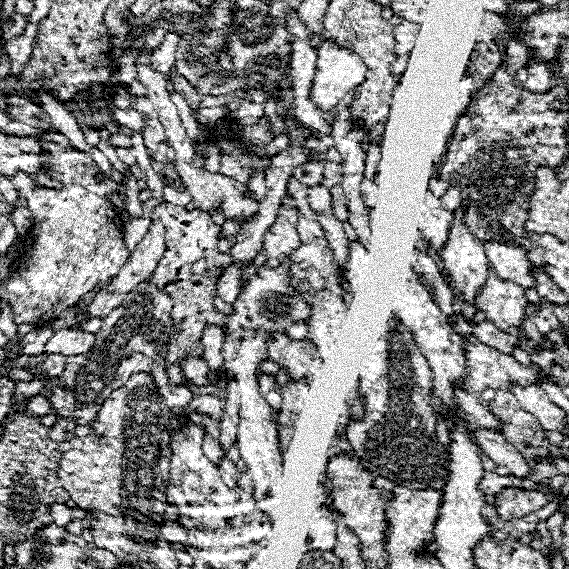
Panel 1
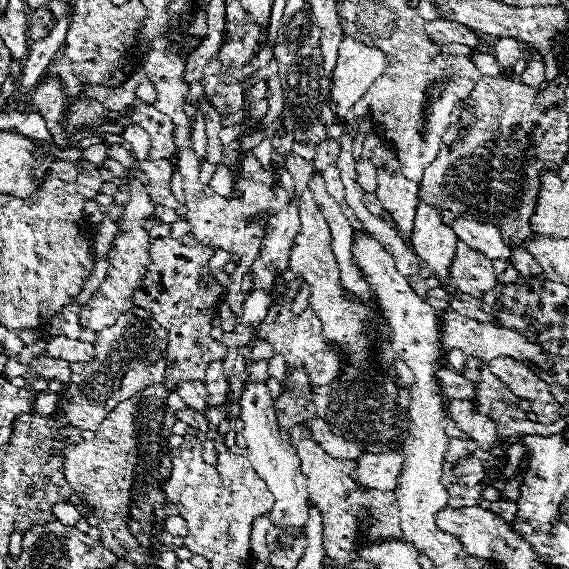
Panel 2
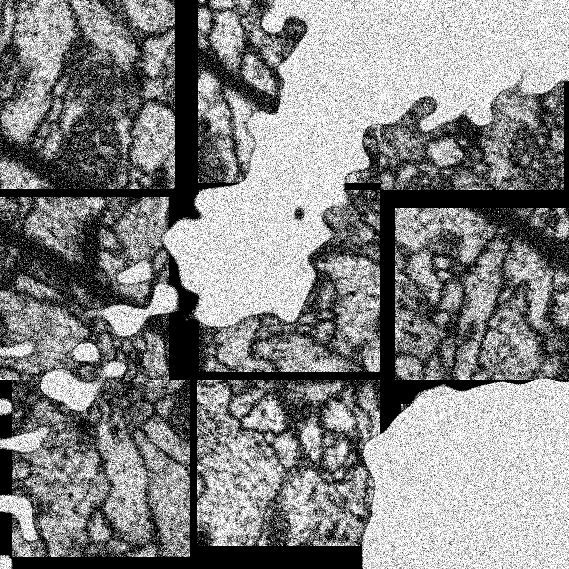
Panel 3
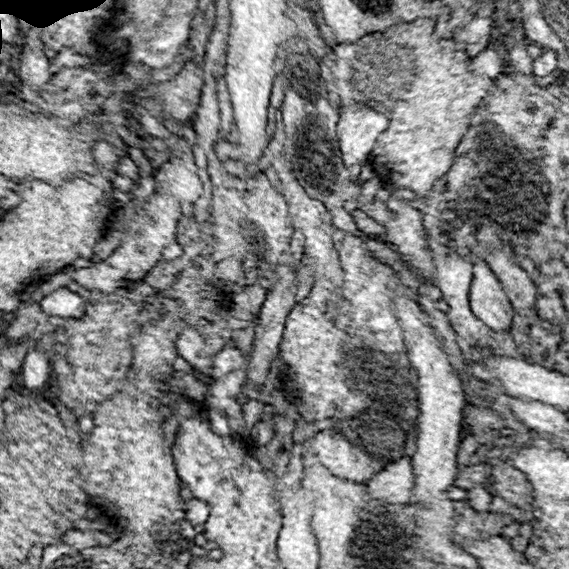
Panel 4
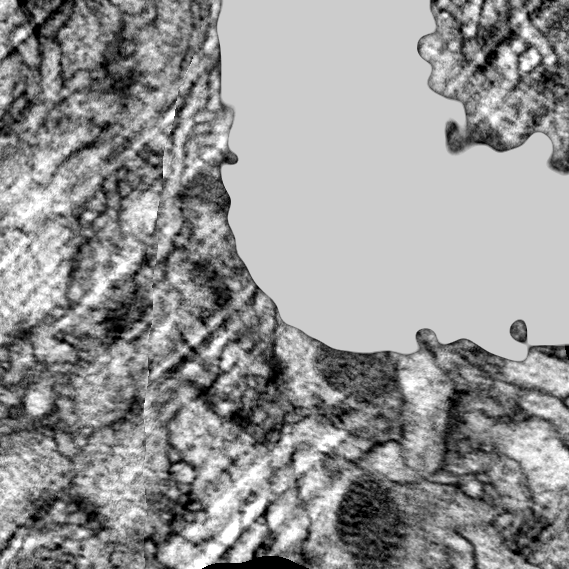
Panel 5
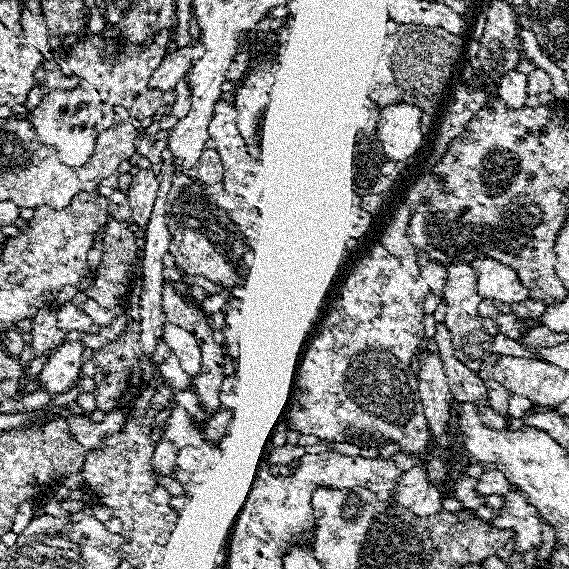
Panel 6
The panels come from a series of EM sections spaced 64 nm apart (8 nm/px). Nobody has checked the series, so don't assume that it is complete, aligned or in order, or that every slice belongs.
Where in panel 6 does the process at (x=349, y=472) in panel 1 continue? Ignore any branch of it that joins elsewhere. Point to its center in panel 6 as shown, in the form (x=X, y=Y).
(x=383, y=563)

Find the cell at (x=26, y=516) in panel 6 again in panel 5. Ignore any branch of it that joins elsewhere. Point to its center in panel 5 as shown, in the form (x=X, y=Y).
(x=16, y=540)

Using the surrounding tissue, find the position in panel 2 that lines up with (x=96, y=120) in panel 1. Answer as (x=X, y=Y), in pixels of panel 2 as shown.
(x=93, y=127)

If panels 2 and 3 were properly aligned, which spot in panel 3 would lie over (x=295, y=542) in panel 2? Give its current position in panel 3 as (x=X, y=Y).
(x=134, y=529)

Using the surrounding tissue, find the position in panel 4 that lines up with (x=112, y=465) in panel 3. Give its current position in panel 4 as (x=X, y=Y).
(x=282, y=492)

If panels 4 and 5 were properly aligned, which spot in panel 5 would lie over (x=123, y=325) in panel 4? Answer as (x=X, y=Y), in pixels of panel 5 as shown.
(x=122, y=364)

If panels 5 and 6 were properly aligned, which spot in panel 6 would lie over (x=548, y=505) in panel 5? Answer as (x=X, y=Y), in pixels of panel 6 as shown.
(x=557, y=525)

